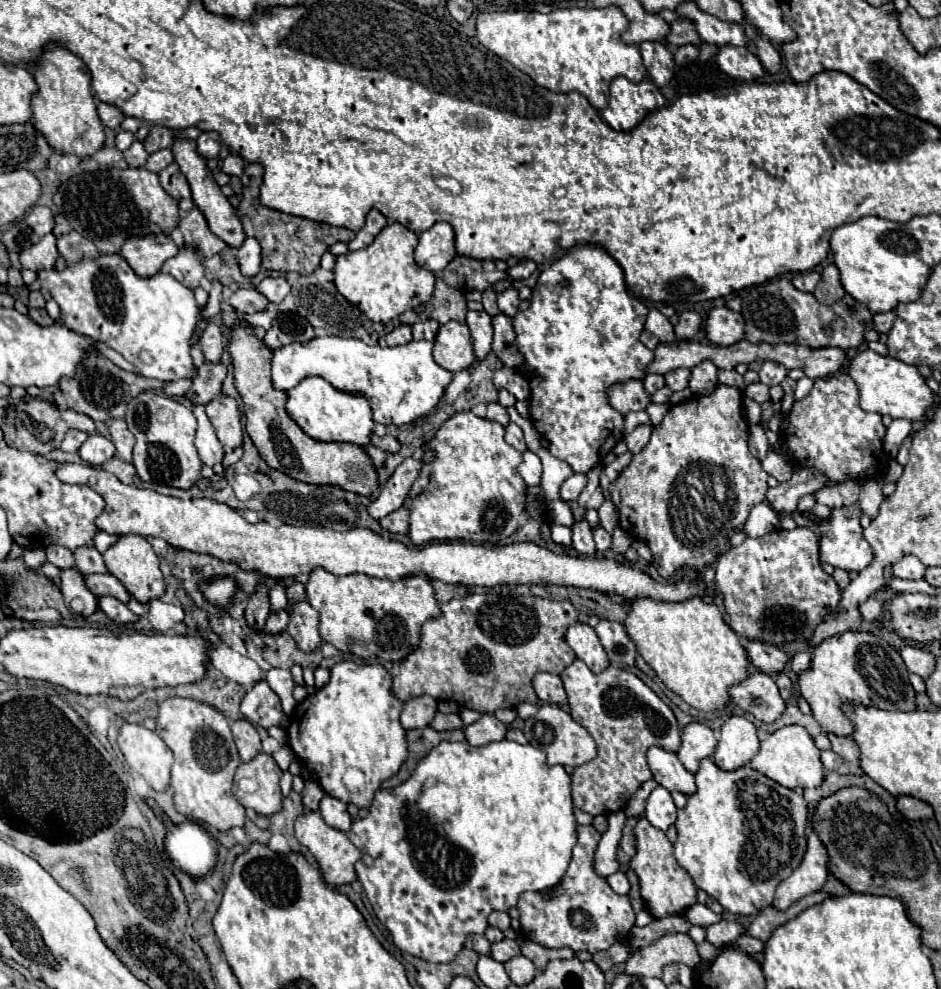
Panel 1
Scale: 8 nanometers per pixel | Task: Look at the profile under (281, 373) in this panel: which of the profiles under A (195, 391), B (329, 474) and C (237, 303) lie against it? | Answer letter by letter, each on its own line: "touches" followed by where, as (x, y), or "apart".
A: apart
B: touches (271, 375)
C: apart

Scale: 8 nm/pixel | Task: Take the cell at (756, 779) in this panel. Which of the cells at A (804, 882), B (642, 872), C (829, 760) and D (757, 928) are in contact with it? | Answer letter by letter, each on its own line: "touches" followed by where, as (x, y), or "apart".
A: touches (795, 868)
B: touches (683, 868)
C: apart
D: touches (760, 910)

